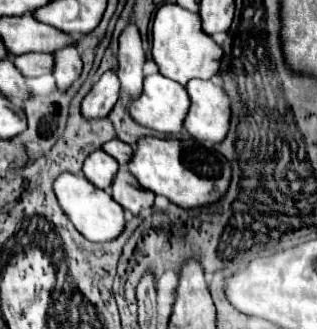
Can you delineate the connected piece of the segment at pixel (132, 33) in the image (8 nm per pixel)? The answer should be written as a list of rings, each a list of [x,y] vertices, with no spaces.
[[[133,21],[127,23],[119,37],[119,81],[123,89],[123,101],[137,97],[143,85],[143,67],[145,51],[141,47],[141,35]]]

